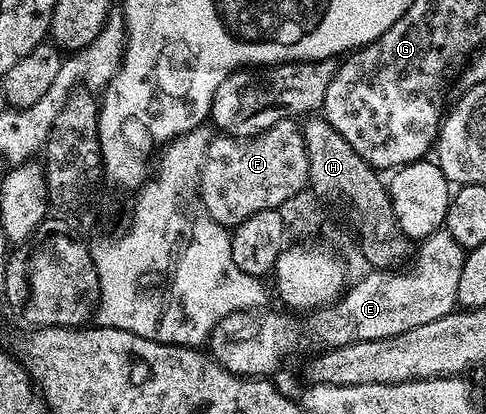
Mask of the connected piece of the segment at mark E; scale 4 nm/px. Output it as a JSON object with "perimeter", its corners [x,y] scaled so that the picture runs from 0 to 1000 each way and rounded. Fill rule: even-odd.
{"perimeter":[[[901,556],[862,585],[848,626],[852,643],[837,643],[821,655],[767,647],[757,655],[759,662],[751,674],[737,676],[728,693],[726,688],[718,691],[695,727],[671,742],[636,749],[615,763],[619,771],[607,771],[611,766],[607,758],[588,756],[593,761],[582,761],[576,751],[560,751],[562,746],[473,756],[473,766],[449,775],[449,785],[436,797],[432,855],[461,889],[486,906],[551,911],[562,903],[558,896],[574,891],[576,874],[591,857],[605,855],[615,838],[673,843],[720,833],[737,824],[792,819],[835,804],[842,795],[897,775],[903,766],[928,758],[936,749],[944,662],[951,659],[951,640],[957,638],[957,614],[957,599],[942,592],[920,558]]]}

